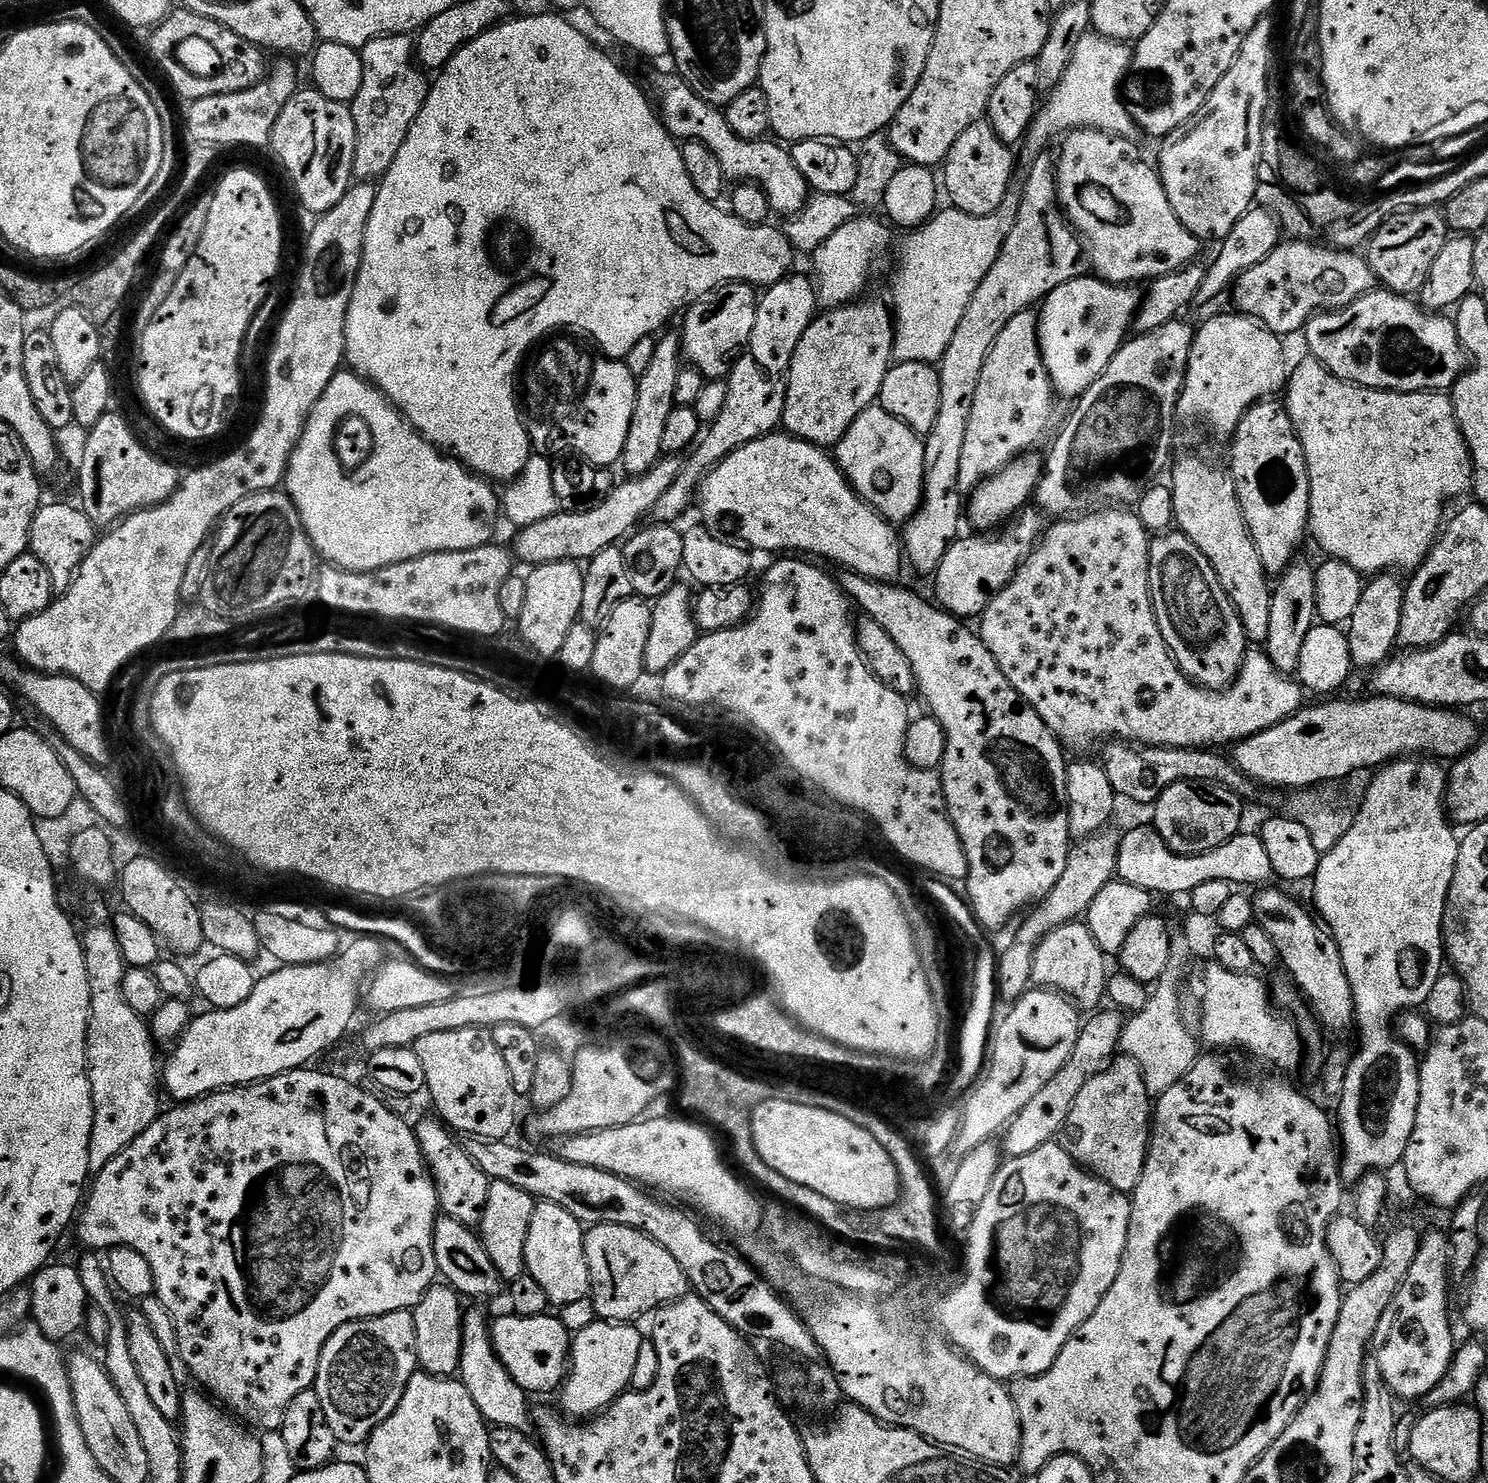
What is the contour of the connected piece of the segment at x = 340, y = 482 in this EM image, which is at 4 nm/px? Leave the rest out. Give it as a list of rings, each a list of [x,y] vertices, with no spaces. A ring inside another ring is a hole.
[[[351,370],[337,372],[330,382],[330,386],[326,386],[322,398],[318,398],[318,402],[314,402],[314,410],[310,410],[310,414],[306,418],[306,426],[302,430],[302,438],[292,452],[292,457],[288,463],[288,473],[284,476],[282,488],[294,502],[294,506],[302,518],[304,528],[308,531],[308,536],[312,540],[313,546],[316,547],[317,553],[323,559],[325,556],[328,559],[325,561],[329,565],[342,568],[346,572],[377,572],[380,568],[394,566],[398,562],[413,560],[431,552],[461,552],[462,550],[474,550],[478,546],[486,546],[493,543],[495,536],[492,535],[496,532],[496,523],[501,523],[502,520],[502,500],[498,492],[492,489],[495,487],[489,481],[473,472],[472,469],[464,467],[459,460],[451,455],[435,448],[409,420],[404,419],[400,409],[375,384],[370,383],[362,376],[357,376]],[[348,417],[361,419],[373,431],[373,454],[364,465],[353,472],[340,464],[338,454],[335,452],[336,434],[340,424],[347,420]]]

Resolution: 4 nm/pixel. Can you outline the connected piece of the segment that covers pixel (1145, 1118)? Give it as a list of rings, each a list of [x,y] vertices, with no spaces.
[[[1117,1055],[1109,1068],[1094,1074],[1082,1086],[1078,1098],[1074,1098],[1074,1106],[1070,1106],[1058,1143],[1080,1167],[1114,1186],[1114,1190],[1130,1194],[1142,1178],[1148,1157],[1153,1111],[1154,1100],[1148,1095],[1142,1070],[1129,1056]]]

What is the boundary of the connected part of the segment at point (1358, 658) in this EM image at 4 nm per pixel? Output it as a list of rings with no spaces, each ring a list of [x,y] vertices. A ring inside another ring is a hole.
[[[1377,574],[1367,581],[1351,620],[1346,625],[1353,669],[1375,669],[1397,651],[1402,626],[1405,581],[1396,574]]]

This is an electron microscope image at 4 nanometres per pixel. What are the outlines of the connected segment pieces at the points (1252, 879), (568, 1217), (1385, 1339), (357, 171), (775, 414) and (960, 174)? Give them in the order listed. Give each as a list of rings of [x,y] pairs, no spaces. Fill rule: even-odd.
[[[1152,826],[1132,828],[1121,835],[1116,874],[1130,886],[1138,886],[1157,897],[1187,897],[1205,882],[1226,882],[1233,886],[1264,886],[1273,879],[1270,858],[1266,855],[1266,846],[1262,846],[1259,835],[1241,834],[1209,852],[1179,856],[1177,852],[1170,850],[1170,846],[1166,846],[1164,839]]]
[[[545,1202],[537,1203],[534,1214],[530,1218],[530,1234],[526,1234],[527,1275],[542,1286],[549,1305],[557,1309],[570,1306],[570,1302],[582,1302],[589,1299],[592,1279],[586,1262],[584,1249],[585,1225],[581,1224],[570,1210],[562,1210],[562,1206]]]
[[[1424,1232],[1418,1254],[1390,1306],[1386,1306],[1386,1314],[1382,1314],[1382,1322],[1378,1322],[1376,1333],[1372,1335],[1371,1351],[1378,1362],[1378,1370],[1382,1370],[1382,1378],[1392,1395],[1401,1401],[1419,1401],[1430,1391],[1437,1391],[1443,1385],[1446,1374],[1452,1369],[1454,1353],[1458,1344],[1452,1341],[1452,1320],[1448,1317],[1448,1278],[1450,1279],[1450,1245],[1449,1237],[1440,1232]]]
[[[411,35],[379,36],[359,49],[362,58],[362,90],[352,99],[351,109],[356,131],[353,177],[360,182],[379,181],[398,158],[398,149],[406,142],[414,118],[428,97],[430,80],[418,67]]]
[[[796,275],[785,276],[759,297],[748,346],[736,357],[736,363],[726,377],[726,406],[722,406],[722,414],[718,414],[714,423],[707,425],[706,431],[691,449],[674,486],[658,498],[654,516],[659,523],[672,524],[691,504],[693,507],[705,476],[727,456],[734,454],[734,450],[773,435],[781,427],[790,362],[798,342],[818,315],[817,285],[811,279],[808,281],[806,277]]]
[[[988,119],[974,122],[962,130],[958,142],[950,146],[948,159],[942,165],[942,188],[951,207],[975,216],[994,214],[1004,204],[1008,187],[1014,183],[1012,176],[1013,149],[994,134],[994,126]],[[948,191],[948,192],[947,192]]]

